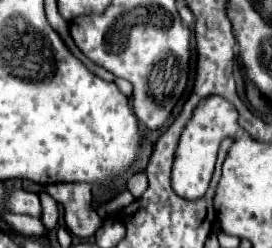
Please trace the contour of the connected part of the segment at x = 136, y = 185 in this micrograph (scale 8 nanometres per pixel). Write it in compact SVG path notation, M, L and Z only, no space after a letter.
M143 171L135 173L135 175L129 177L129 181L127 181L127 189L133 193L135 199L139 199L139 197L143 195L143 191L147 189L147 185L149 185L149 181L147 181L147 175L145 175Z

